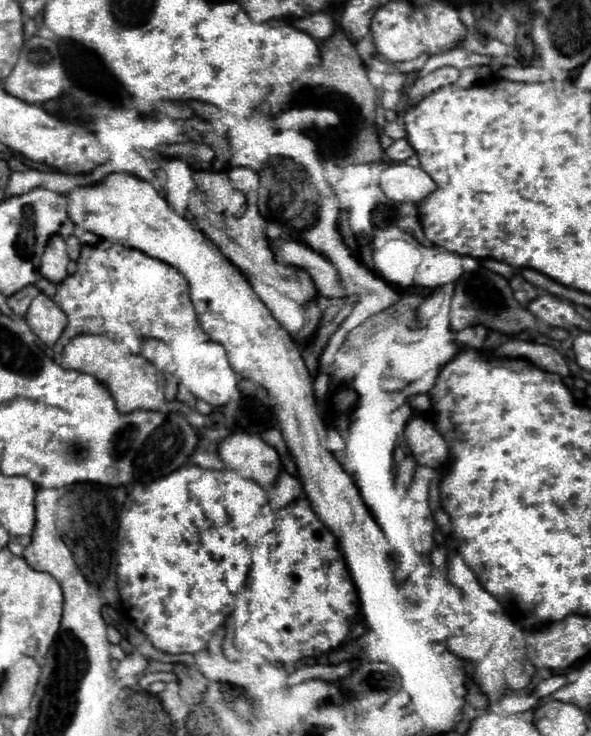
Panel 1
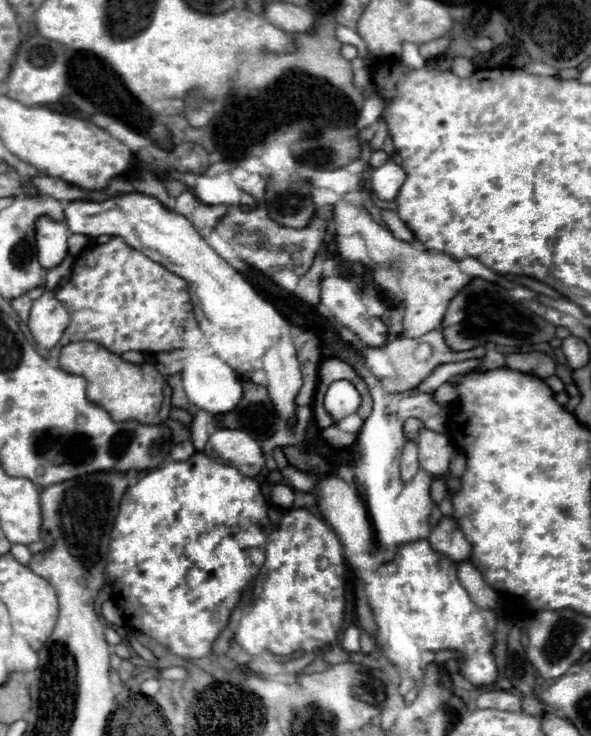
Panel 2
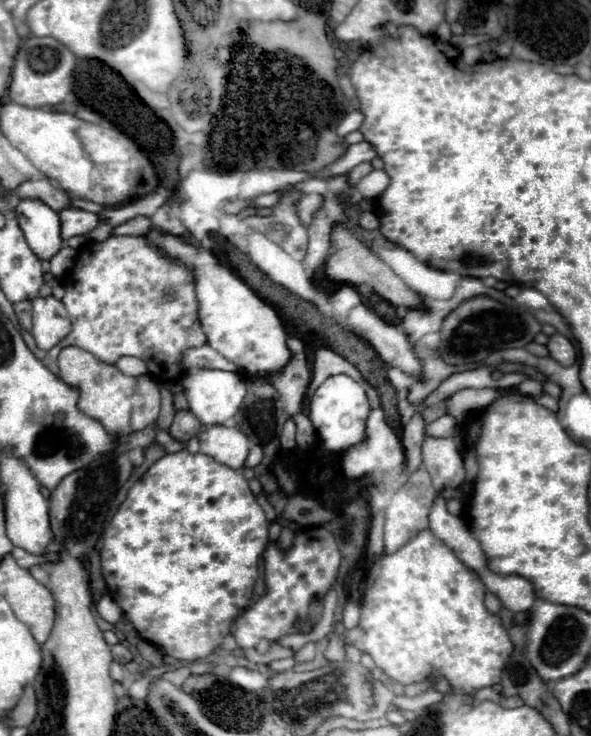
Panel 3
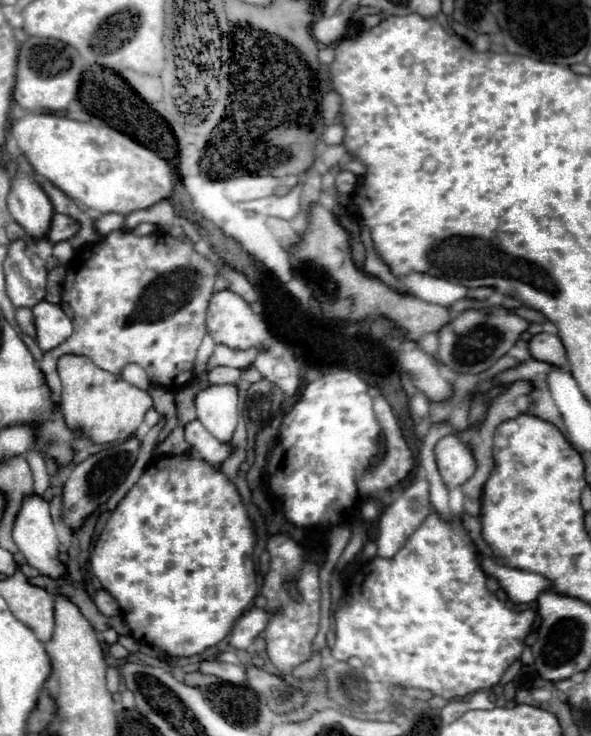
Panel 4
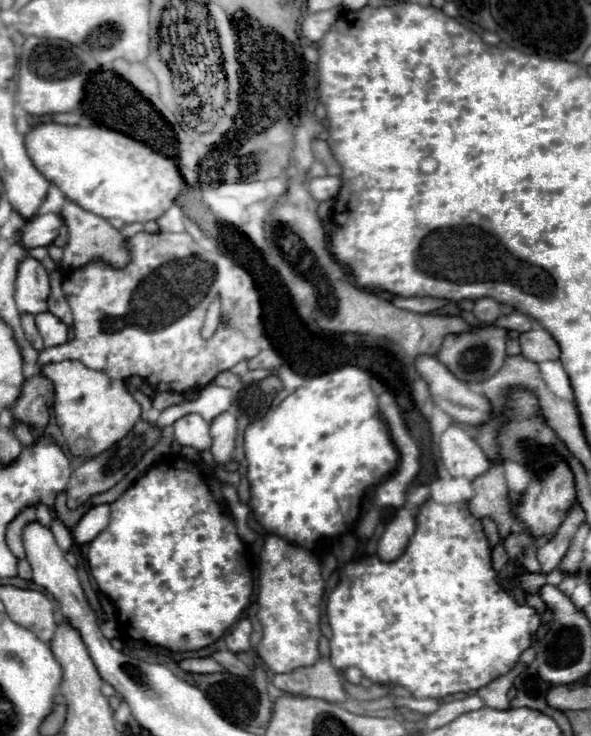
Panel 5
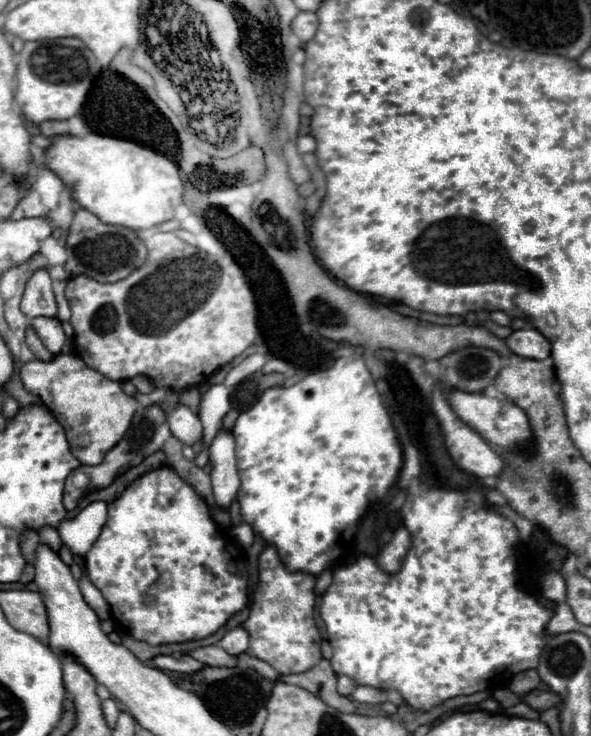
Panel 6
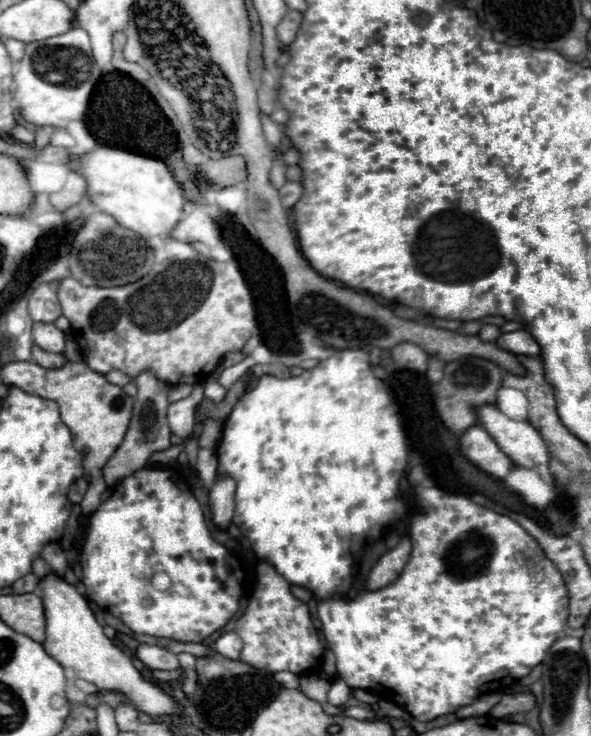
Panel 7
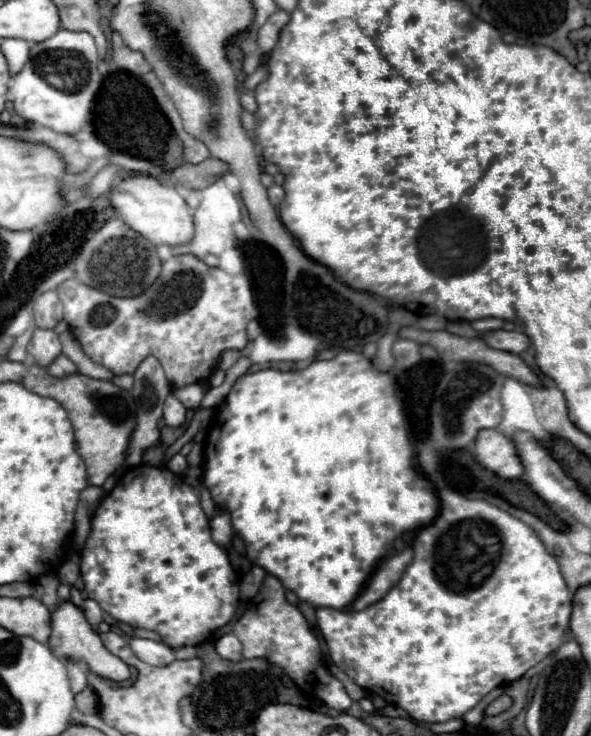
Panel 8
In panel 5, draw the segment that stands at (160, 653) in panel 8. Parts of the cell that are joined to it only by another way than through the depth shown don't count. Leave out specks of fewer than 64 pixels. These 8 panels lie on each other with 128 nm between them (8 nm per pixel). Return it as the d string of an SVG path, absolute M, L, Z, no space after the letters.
M186 658L180 662L180 668L186 672L196 672L196 674L212 674L212 672L228 672L220 662L214 658Z

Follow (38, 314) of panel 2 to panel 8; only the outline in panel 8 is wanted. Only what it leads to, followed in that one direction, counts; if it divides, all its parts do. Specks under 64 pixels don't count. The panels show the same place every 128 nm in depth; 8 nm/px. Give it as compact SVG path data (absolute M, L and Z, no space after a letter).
M36 328L28 344L28 352L40 366L48 366L60 354L60 338L54 330Z

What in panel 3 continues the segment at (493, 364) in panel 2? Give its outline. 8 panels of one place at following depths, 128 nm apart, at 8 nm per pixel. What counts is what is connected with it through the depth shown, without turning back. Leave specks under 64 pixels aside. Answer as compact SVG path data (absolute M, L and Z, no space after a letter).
M480 366L480 368L474 368L474 370L452 374L434 392L430 392L424 398L421 406L423 409L432 408L438 402L446 400L448 394L454 394L454 392L464 390L464 388L496 388L492 372L494 372L494 366Z

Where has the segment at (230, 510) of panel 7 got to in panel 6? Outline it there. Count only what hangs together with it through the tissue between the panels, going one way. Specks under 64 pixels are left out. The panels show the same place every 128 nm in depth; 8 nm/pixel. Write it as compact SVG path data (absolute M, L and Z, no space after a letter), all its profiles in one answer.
M218 430L216 438L208 446L210 466L212 466L212 486L214 498L220 508L228 508L232 498L240 488L240 476L236 470L236 454L234 454L234 436L230 430Z

